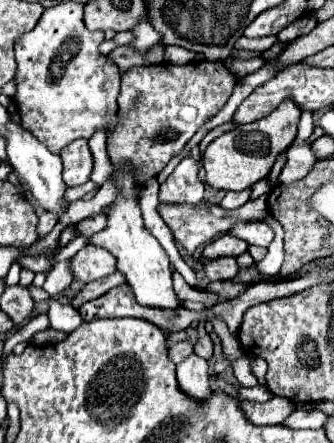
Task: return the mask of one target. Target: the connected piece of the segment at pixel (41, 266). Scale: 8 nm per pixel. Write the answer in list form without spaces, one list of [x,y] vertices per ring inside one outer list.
[[[42,254],[42,256],[24,256],[24,258],[18,258],[18,262],[24,268],[32,270],[32,272],[48,272],[52,268],[48,254]]]

